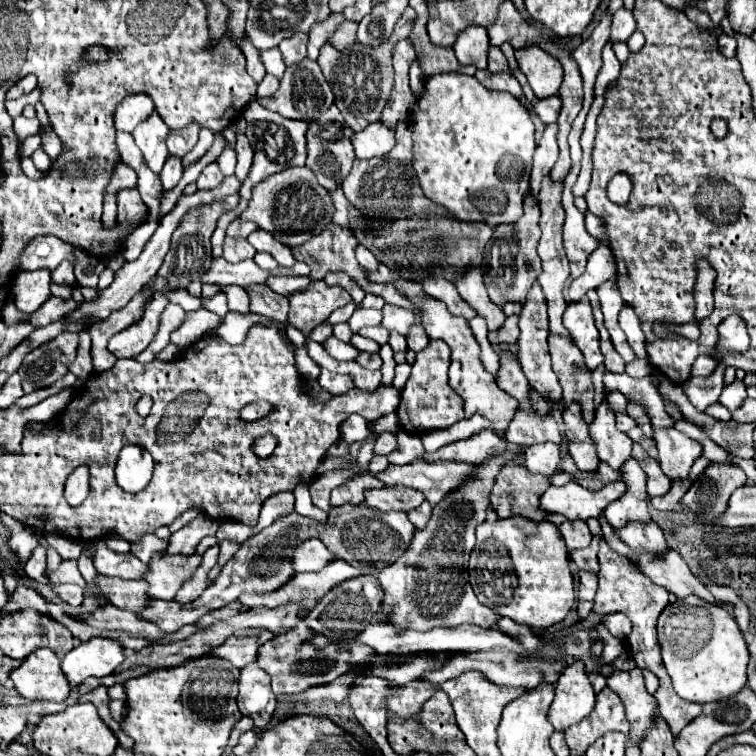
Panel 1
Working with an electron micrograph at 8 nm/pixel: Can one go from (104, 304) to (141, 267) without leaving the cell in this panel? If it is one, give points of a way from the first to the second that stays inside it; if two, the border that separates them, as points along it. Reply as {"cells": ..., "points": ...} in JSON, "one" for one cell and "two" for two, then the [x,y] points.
{"cells":"one","points":[[124,286]]}

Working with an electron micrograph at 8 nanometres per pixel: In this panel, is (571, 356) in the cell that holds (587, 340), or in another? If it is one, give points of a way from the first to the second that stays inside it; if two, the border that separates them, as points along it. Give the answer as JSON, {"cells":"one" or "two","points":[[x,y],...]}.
{"cells":"two","points":[[570,336],[570,338],[578,345],[578,348],[581,350],[582,356],[585,358],[586,361],[586,368],[592,370]]}

